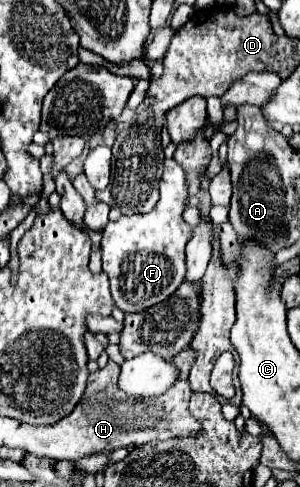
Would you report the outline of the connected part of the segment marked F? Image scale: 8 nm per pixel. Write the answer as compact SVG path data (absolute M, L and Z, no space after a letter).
M166 159L164 161L164 173L160 181L160 201L158 205L144 215L132 215L132 217L120 217L118 221L110 221L106 229L102 231L102 263L104 263L104 273L110 279L110 291L114 305L124 311L124 313L136 313L142 309L148 309L156 303L162 303L170 293L182 285L184 275L186 275L186 261L184 261L184 247L192 237L192 227L182 219L182 213L186 209L186 199L188 199L188 183L184 169L174 161Z

